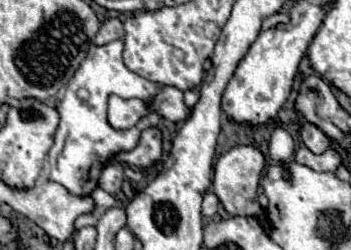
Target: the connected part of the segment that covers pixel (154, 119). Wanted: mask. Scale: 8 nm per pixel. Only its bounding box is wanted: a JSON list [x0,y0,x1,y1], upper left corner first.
[49,39,161,195]

